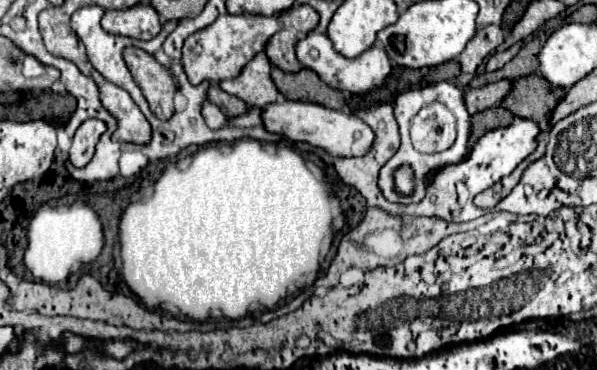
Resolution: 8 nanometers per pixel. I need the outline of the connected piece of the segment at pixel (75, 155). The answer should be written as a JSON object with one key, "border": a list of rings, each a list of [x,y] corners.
{"border":[[[86,119],[76,129],[74,143],[70,149],[70,161],[74,167],[84,167],[92,159],[94,147],[96,147],[96,143],[104,131],[106,131],[106,125],[100,119]]]}

